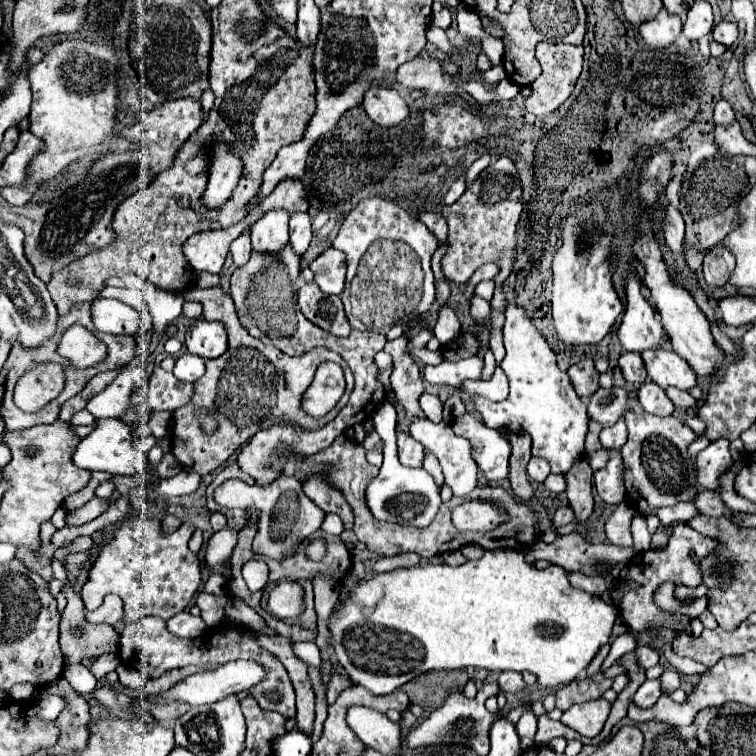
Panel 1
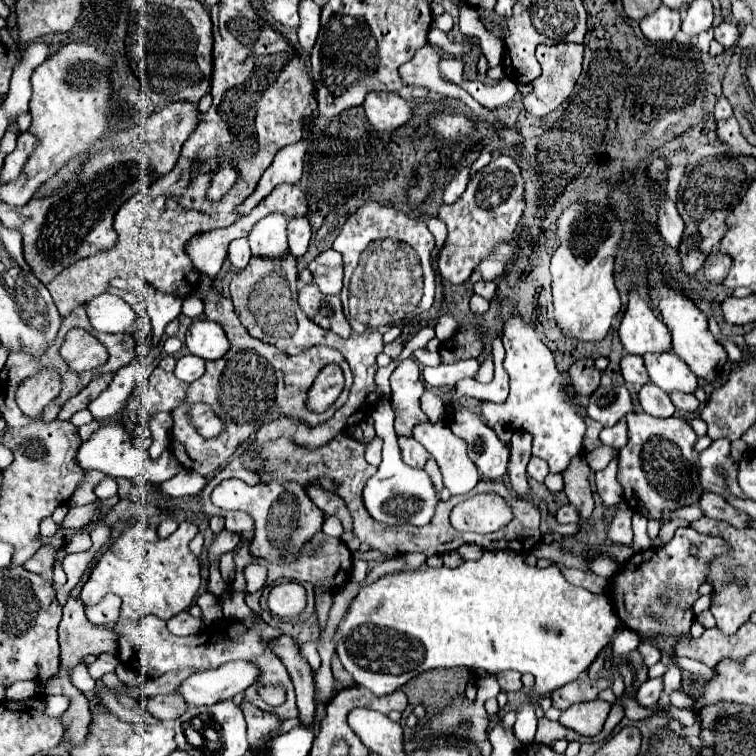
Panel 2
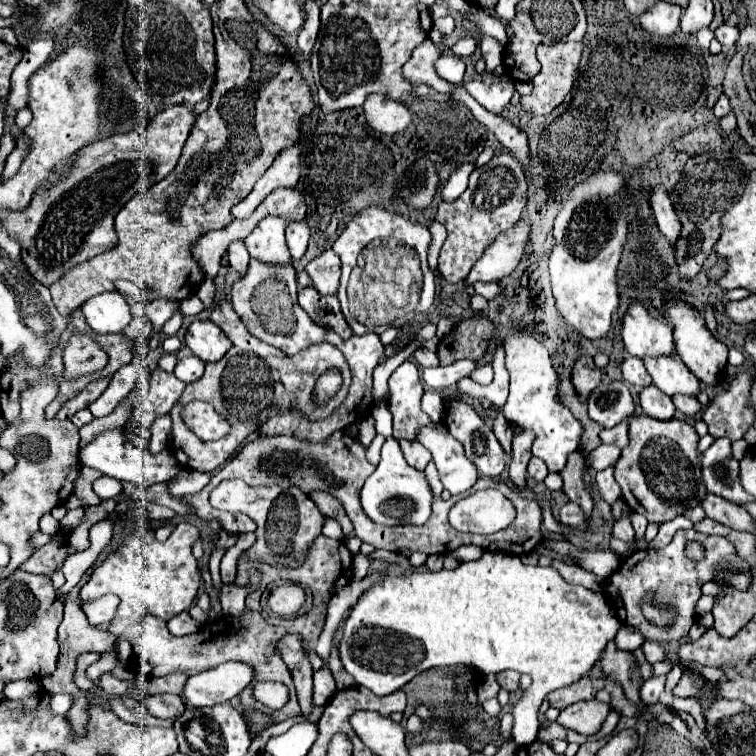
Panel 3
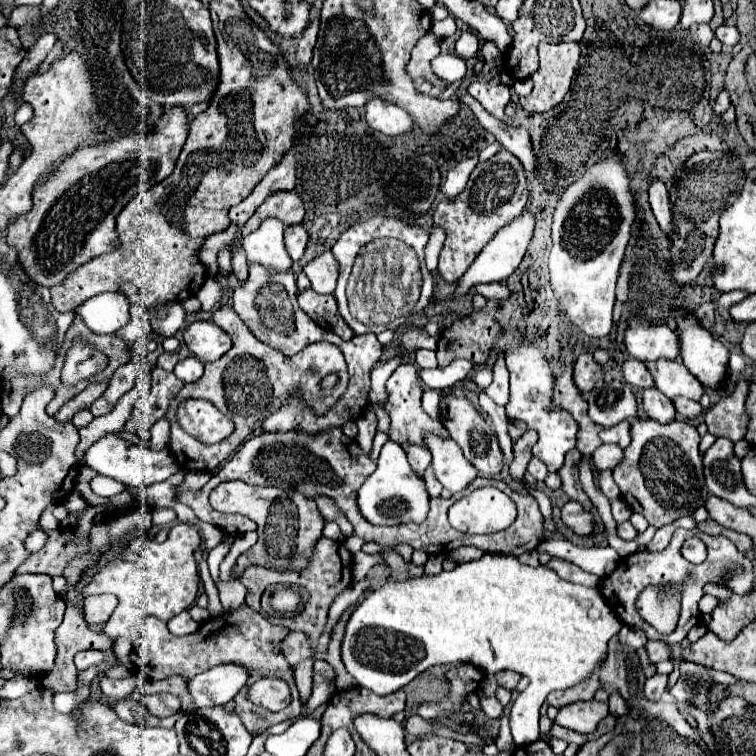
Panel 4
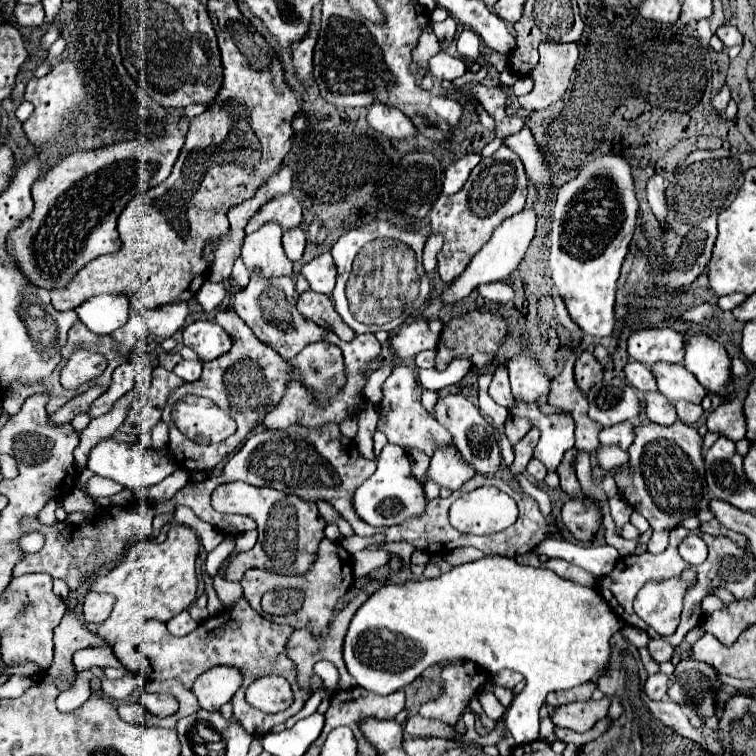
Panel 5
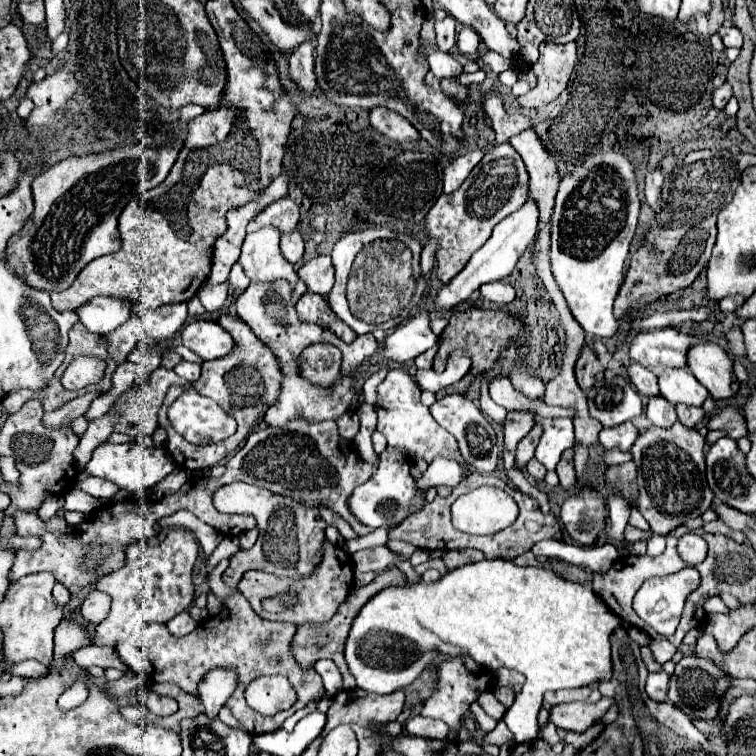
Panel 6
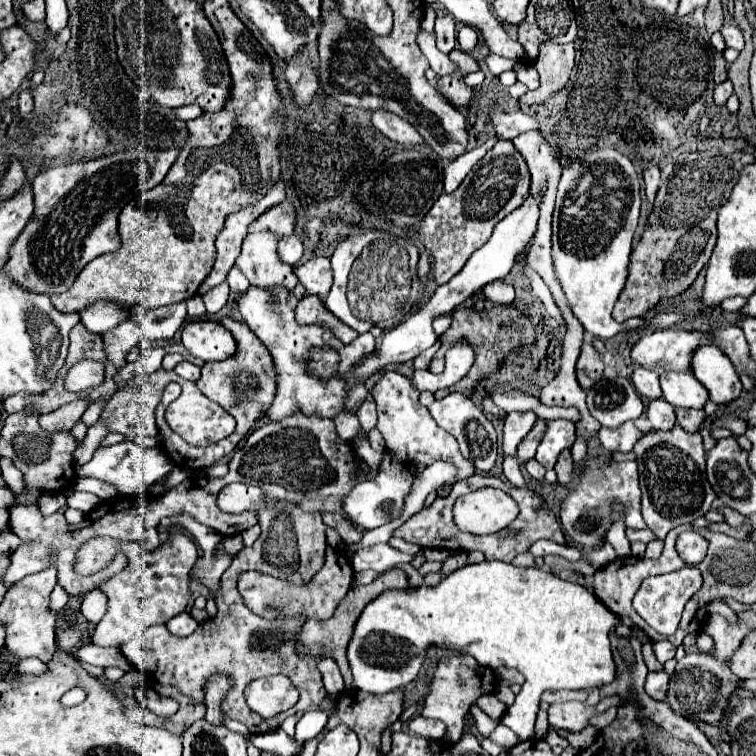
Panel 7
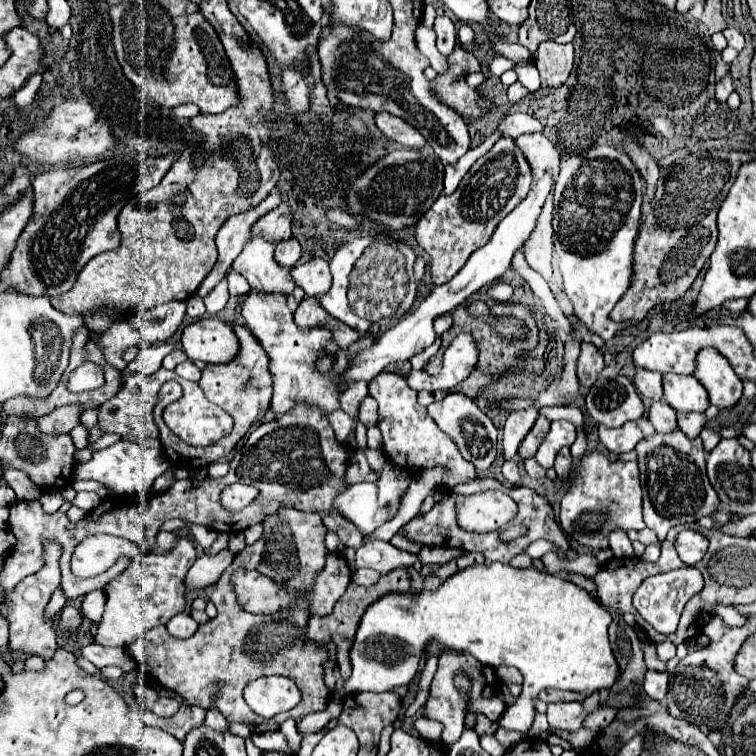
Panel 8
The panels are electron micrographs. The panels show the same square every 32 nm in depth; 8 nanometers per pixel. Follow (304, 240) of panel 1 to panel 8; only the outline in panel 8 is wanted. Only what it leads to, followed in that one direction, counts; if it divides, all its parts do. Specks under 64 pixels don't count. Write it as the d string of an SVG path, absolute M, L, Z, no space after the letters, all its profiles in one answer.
M294 236L276 244L276 260L278 260L278 264L292 268L300 260L300 256L302 256L302 246Z

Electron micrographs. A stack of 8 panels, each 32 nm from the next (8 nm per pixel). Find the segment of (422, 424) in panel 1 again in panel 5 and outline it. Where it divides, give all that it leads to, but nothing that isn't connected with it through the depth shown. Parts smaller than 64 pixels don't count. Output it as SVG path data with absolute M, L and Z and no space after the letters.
M448 444L448 448L436 448L428 474L440 486L446 486L456 492L476 474L476 470L460 456L454 444Z

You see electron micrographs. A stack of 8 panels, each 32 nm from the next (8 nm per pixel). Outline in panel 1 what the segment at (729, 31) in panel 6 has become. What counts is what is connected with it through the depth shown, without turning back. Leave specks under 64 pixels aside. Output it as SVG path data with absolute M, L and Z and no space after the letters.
M722 20L718 26L714 26L714 40L724 44L724 46L732 46L738 38L738 26L736 22L728 22L728 20Z

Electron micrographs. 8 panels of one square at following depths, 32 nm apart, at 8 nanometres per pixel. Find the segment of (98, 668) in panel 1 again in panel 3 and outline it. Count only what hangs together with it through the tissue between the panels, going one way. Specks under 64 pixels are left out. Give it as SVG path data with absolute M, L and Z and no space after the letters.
M104 654L104 656L100 656L100 660L98 660L98 662L94 662L92 666L88 666L86 674L88 674L88 678L98 680L102 674L112 672L112 668L114 668L116 664L118 664L118 660L116 660L116 656L114 656L114 654Z

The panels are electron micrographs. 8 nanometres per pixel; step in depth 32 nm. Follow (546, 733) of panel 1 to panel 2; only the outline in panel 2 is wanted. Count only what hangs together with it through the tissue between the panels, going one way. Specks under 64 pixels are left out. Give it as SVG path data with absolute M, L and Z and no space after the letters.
M544 716L544 718L540 718L540 720L538 720L538 734L536 734L534 742L544 742L544 744L550 744L550 742L552 742L552 740L556 740L556 738L580 740L580 742L588 740L588 738L580 736L578 732L574 732L574 730L568 730L566 726L560 726L558 722L552 722L552 720L548 720L546 716Z

